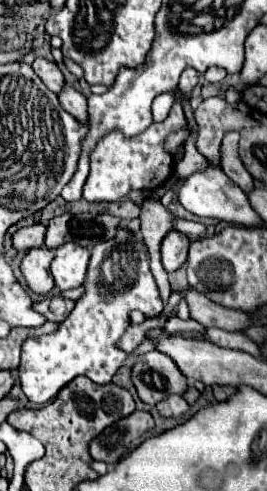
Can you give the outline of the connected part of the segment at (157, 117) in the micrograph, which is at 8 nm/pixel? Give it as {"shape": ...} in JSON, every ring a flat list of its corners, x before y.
{"shape":[[163,93,155,99,155,107,153,107,153,121,155,123,161,123,167,115,169,115,169,109,173,105,173,93]]}

